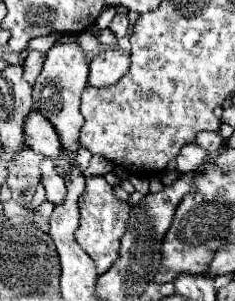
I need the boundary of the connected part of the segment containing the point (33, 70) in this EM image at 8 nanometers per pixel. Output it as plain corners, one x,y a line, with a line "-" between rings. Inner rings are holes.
32,51
26,59
24,59
24,79
32,85
36,81
36,77
42,71
42,63
44,63
44,55
38,51

